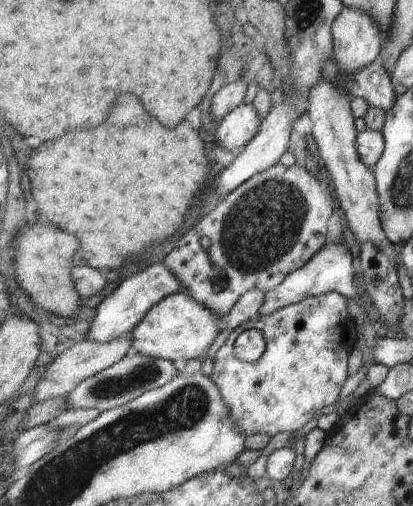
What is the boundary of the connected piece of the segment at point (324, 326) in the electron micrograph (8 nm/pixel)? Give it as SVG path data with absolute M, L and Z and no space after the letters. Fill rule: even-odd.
M329 292L278 309L277 313L246 321L232 330L217 351L213 372L209 375L222 389L222 397L246 436L263 433L294 433L318 411L332 409L346 379L348 351L354 347L354 329L348 327L346 298ZM246 329L261 331L267 343L263 356L252 363L236 357L236 337Z

